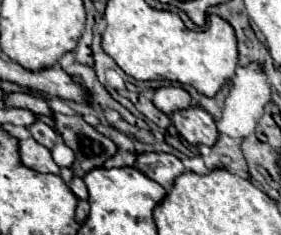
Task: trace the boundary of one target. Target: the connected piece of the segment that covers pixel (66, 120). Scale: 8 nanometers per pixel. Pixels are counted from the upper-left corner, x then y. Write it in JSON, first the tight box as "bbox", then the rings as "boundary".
{"bbox":[53,112,115,174],"boundary":[[[53,112],[53,122],[63,142],[75,152],[75,162],[71,166],[73,172],[87,174],[91,168],[103,166],[103,162],[115,154],[113,142],[97,132],[93,126],[89,126],[83,116],[65,116]]]}

